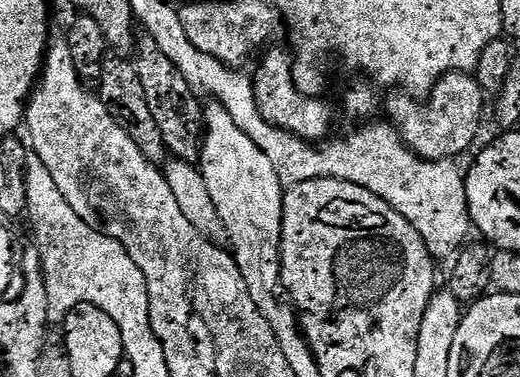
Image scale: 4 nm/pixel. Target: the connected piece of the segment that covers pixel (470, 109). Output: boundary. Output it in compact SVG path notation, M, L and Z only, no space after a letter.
M443 72L442 78L434 84L426 101L421 105L413 101L406 91L394 91L386 101L393 128L397 129L402 141L426 161L449 161L458 156L478 137L478 128L482 125L482 100L484 94L478 86L477 76L469 72Z

